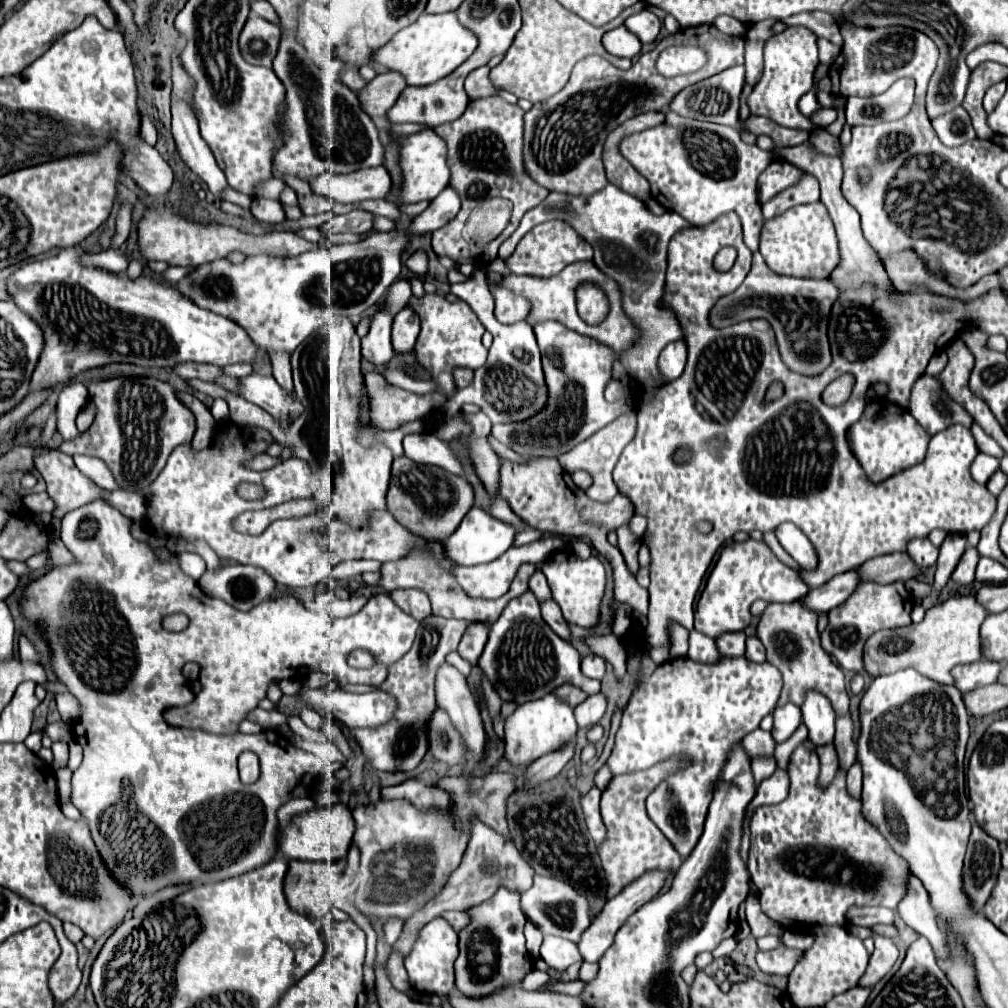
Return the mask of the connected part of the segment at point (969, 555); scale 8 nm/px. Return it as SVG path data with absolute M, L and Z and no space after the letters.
M967 546L967 550L963 552L963 556L961 556L961 560L959 560L959 564L957 564L957 568L955 568L953 576L951 576L951 580L957 582L957 584L963 584L963 586L971 584L971 582L975 580L977 560L979 560L979 552L977 552L977 548Z

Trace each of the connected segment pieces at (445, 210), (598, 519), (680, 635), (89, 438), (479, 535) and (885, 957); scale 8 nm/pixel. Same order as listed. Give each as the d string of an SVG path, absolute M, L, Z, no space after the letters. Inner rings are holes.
M445 188L435 200L431 200L429 208L425 212L421 212L411 228L407 232L413 232L413 234L425 234L425 232L433 232L441 226L445 226L449 220L453 220L457 216L461 208L461 200L459 200L459 194L455 188Z
M529 460L527 464L513 464L503 462L501 464L501 480L499 480L499 494L509 502L511 510L529 526L539 530L549 530L551 534L559 536L577 536L577 538L589 538L593 548L603 554L611 568L613 568L613 580L615 580L615 600L627 602L633 606L633 610L647 614L649 596L647 590L641 588L635 582L635 574L627 568L621 552L617 546L611 546L607 542L607 534L611 530L617 530L621 524L625 524L633 514L633 504L627 496L617 494L613 502L597 504L585 496L583 490L579 490L571 476L559 466L557 460Z
M671 624L669 632L671 632L671 656L685 656L689 632L679 624Z
M113 378L105 382L91 382L89 396L97 406L97 416L93 426L79 434L73 440L67 440L59 446L59 450L73 454L89 454L107 462L115 480L123 488L145 488L145 484L153 482L159 472L165 468L165 462L177 444L185 444L195 434L195 416L193 412L177 398L177 390L155 378Z
M471 508L463 518L463 522L459 524L457 532L453 532L453 536L445 540L445 548L449 548L449 558L459 566L475 566L475 564L491 562L499 558L503 552L507 552L513 546L515 534L517 534L515 526L493 518L489 512L481 508Z
M851 924L849 932L857 934L859 938L873 938L873 942L875 942L875 950L871 954L869 968L867 968L863 980L861 980L861 986L875 986L893 968L893 964L897 962L899 950L893 944L893 940L875 934L871 928L861 928L861 930L855 932L855 924Z

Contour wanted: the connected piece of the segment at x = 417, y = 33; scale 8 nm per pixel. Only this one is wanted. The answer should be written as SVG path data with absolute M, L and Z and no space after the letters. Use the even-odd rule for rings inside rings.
M455 12L445 14L421 14L415 24L397 32L383 48L373 52L373 58L387 66L389 70L397 70L405 76L409 86L425 86L437 82L451 74L459 64L463 64L477 48L477 36L469 28L465 28Z

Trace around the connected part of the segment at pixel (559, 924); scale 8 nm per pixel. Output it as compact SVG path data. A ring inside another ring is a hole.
M535 876L535 882L529 890L521 892L521 910L523 914L543 932L567 938L579 944L581 934L589 928L589 904L585 904L585 896L577 894L567 882L549 878L549 876ZM573 916L573 920L571 920Z

